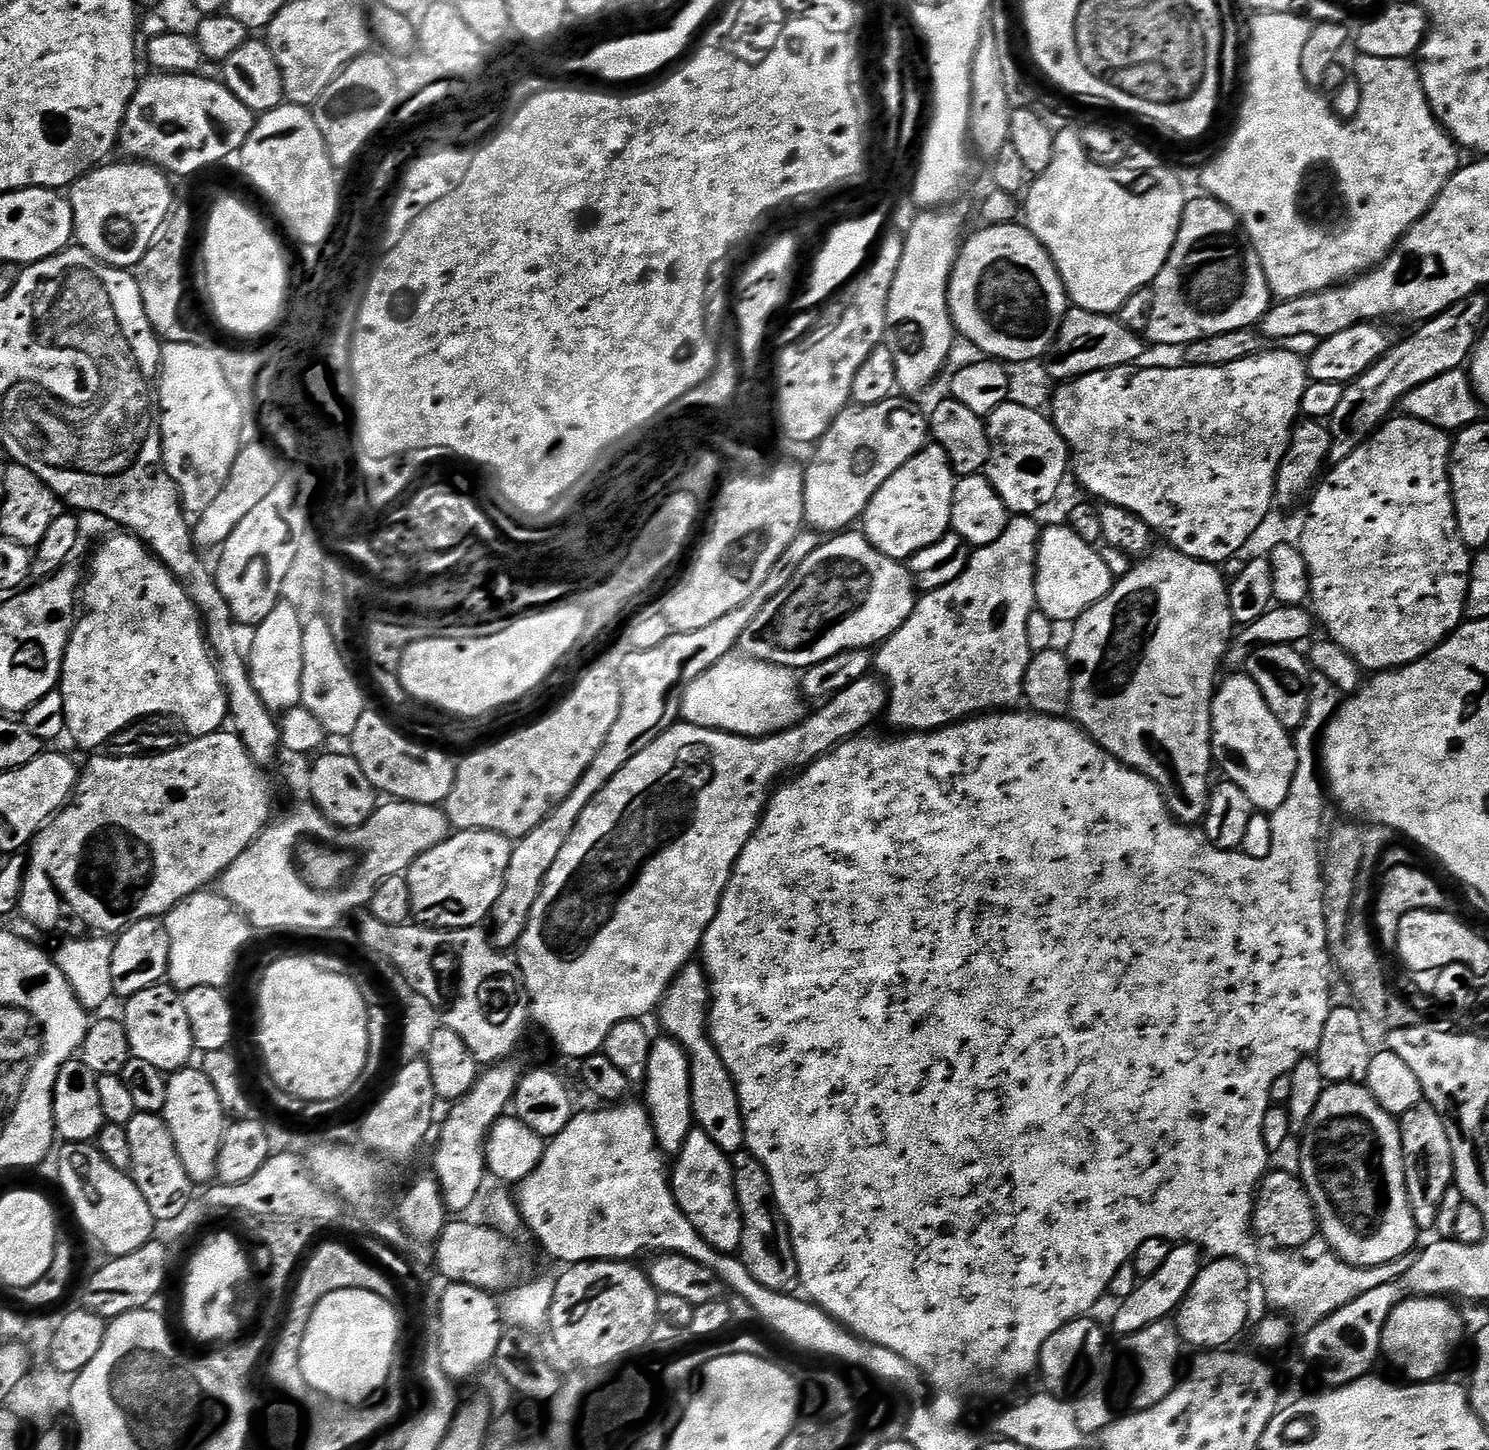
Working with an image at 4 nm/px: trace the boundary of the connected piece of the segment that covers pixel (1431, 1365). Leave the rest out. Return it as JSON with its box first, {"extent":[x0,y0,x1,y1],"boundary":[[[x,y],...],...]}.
{"extent":[1380,1296,1464,1382],"boundary":[[[1418,1296],[1415,1298],[1401,1299],[1399,1306],[1392,1311],[1390,1318],[1384,1327],[1384,1333],[1380,1339],[1383,1359],[1389,1360],[1398,1371],[1404,1372],[1404,1380],[1408,1382],[1436,1382],[1448,1368],[1452,1360],[1452,1351],[1464,1332],[1464,1324],[1456,1313],[1456,1308],[1444,1298],[1434,1296]]]}

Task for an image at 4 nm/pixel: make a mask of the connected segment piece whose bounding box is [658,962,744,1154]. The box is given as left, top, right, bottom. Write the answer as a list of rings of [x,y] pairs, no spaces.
[[[699,963],[688,964],[672,979],[672,985],[660,999],[658,1017],[663,1035],[677,1040],[690,1061],[692,1079],[692,1119],[723,1152],[735,1154],[744,1148],[744,1119],[734,1082],[722,1062],[712,1039],[708,1037],[708,973]]]

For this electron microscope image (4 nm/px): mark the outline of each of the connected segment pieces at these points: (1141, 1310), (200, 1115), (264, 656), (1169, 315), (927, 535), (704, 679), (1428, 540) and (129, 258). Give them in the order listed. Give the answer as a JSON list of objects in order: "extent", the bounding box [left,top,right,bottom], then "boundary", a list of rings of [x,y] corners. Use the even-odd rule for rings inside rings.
[{"extent":[1112,1242,1202,1337],"boundary":[[[1180,1242],[1173,1246],[1158,1274],[1150,1274],[1150,1278],[1140,1280],[1134,1294],[1115,1305],[1117,1308],[1112,1316],[1112,1328],[1117,1332],[1117,1337],[1133,1336],[1154,1322],[1168,1320],[1186,1298],[1190,1286],[1194,1286],[1201,1267],[1202,1253],[1196,1245]]]},{"extent":[162,1066,226,1185],"boundary":[[[189,1066],[171,1073],[167,1077],[167,1081],[166,1106],[162,1115],[166,1126],[170,1130],[170,1138],[174,1138],[174,1146],[178,1146],[178,1158],[182,1158],[182,1166],[186,1166],[186,1174],[192,1179],[193,1185],[211,1185],[216,1180],[218,1150],[222,1146],[222,1138],[226,1127],[226,1113],[222,1102],[218,1098],[218,1090],[214,1090],[210,1078],[206,1078],[204,1071],[196,1066]]]},{"extent":[247,602,304,714],"boundary":[[[281,602],[266,614],[262,623],[255,625],[252,648],[247,649],[248,673],[254,682],[254,690],[264,705],[273,714],[283,714],[289,708],[301,703],[300,683],[302,682],[302,634],[304,620],[301,609],[287,602]]]},{"extent":[1146,195,1274,349],"boundary":[[[1199,195],[1185,203],[1174,246],[1150,285],[1154,294],[1154,310],[1150,313],[1150,326],[1146,333],[1149,345],[1165,344],[1168,348],[1179,349],[1199,340],[1208,340],[1214,334],[1230,334],[1230,330],[1252,328],[1259,325],[1260,319],[1274,303],[1262,262],[1245,236],[1238,217],[1213,196]]]},{"extent":[862,443,957,561],"boundary":[[[929,443],[917,456],[910,458],[902,470],[894,470],[870,498],[862,517],[864,537],[892,560],[907,561],[918,550],[947,536],[952,526],[952,503],[957,475],[952,471],[946,450]]]},{"extent":[679,654,805,736],"boundary":[[[743,654],[724,656],[710,670],[683,685],[679,719],[686,724],[716,728],[739,736],[772,736],[793,728],[805,715],[802,688],[793,669],[767,664]]]},{"extent":[1298,414,1473,674],"boundary":[[[1403,414],[1393,415],[1391,418],[1384,421],[1375,432],[1369,436],[1368,440],[1362,445],[1358,446],[1358,450],[1354,450],[1354,454],[1350,454],[1342,462],[1337,464],[1332,464],[1331,467],[1327,469],[1326,475],[1328,477],[1321,479],[1319,481],[1318,487],[1311,493],[1310,501],[1312,500],[1312,505],[1309,506],[1308,512],[1304,516],[1304,526],[1299,530],[1298,547],[1300,553],[1306,558],[1306,566],[1308,567],[1308,590],[1310,593],[1310,608],[1314,613],[1315,619],[1320,620],[1324,623],[1324,628],[1326,631],[1327,639],[1333,640],[1338,646],[1342,646],[1342,650],[1346,650],[1352,655],[1357,662],[1360,663],[1361,669],[1367,670],[1369,668],[1369,673],[1375,674],[1381,670],[1391,670],[1394,668],[1401,668],[1407,664],[1412,664],[1418,658],[1422,658],[1426,654],[1430,654],[1443,642],[1443,640],[1451,636],[1457,628],[1460,627],[1462,621],[1465,619],[1464,614],[1464,603],[1466,602],[1466,594],[1468,593],[1468,575],[1472,569],[1472,557],[1473,553],[1469,548],[1462,543],[1460,540],[1460,532],[1456,529],[1456,508],[1452,504],[1452,479],[1448,477],[1448,465],[1450,463],[1450,457],[1452,454],[1452,440],[1450,439],[1449,433],[1443,432],[1441,428],[1435,428],[1430,426],[1426,422],[1421,420],[1416,420],[1412,416],[1406,416]]]},{"extent":[70,162,172,269],"boundary":[[[105,162],[70,185],[74,240],[96,260],[111,268],[135,269],[136,263],[161,235],[172,213],[169,173],[147,162]]]}]

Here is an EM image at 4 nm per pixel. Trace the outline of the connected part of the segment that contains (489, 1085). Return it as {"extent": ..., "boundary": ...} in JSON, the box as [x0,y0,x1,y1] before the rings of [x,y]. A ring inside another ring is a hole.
{"extent":[431,1062,518,1214],"boundary":[[[501,1062],[485,1067],[471,1088],[461,1100],[455,1101],[440,1128],[440,1145],[432,1160],[431,1171],[442,1190],[442,1198],[449,1213],[464,1214],[468,1207],[480,1196],[484,1188],[486,1165],[484,1163],[484,1144],[488,1132],[500,1117],[509,1111],[513,1103],[518,1071],[512,1062]]]}

